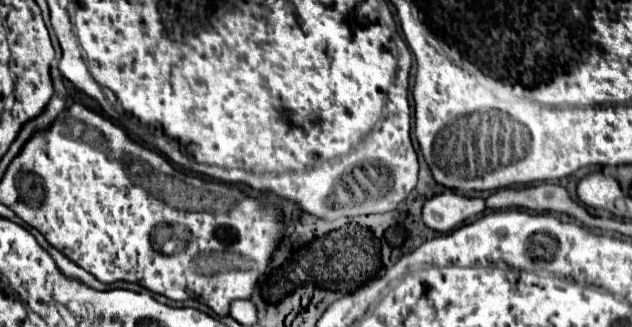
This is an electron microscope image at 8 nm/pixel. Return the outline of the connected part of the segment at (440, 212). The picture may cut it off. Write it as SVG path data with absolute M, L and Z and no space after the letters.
M457 192L433 196L423 206L423 224L435 232L451 232L485 210L483 198L465 198Z

